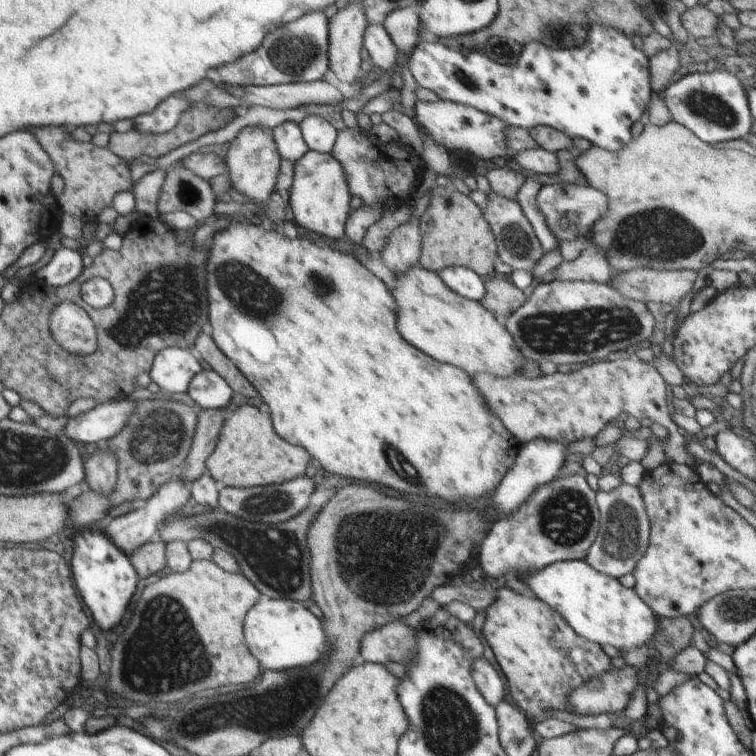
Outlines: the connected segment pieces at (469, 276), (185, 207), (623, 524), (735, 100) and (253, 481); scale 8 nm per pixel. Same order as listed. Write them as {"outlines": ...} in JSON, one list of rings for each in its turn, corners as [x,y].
{"outlines":[[[[446,267],[440,272],[441,279],[449,289],[469,298],[481,302],[485,295],[485,280],[472,269],[466,267]]],[[[186,167],[166,170],[157,202],[161,214],[187,212],[198,222],[214,218],[215,195],[210,183]]],[[[624,482],[610,492],[598,491],[597,503],[601,517],[596,540],[589,546],[585,561],[598,572],[619,579],[633,575],[638,561],[645,555],[649,545],[651,524],[639,487]]],[[[728,71],[689,74],[668,85],[664,98],[672,120],[688,126],[698,138],[711,145],[736,138],[746,139],[751,132],[754,118],[748,104],[747,90],[738,77]]],[[[247,404],[224,417],[205,468],[221,486],[263,487],[304,475],[311,459],[305,448],[290,444],[275,431],[271,414],[260,412],[257,407]]]]}

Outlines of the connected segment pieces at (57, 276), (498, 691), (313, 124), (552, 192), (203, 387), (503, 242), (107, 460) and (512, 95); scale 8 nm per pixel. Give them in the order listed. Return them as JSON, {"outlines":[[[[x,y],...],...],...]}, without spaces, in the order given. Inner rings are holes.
{"outlines":[[[[62,247],[54,252],[50,262],[37,274],[50,286],[61,287],[73,283],[85,269],[81,254],[75,250]]],[[[480,657],[472,663],[472,678],[486,699],[488,704],[495,707],[500,704],[504,698],[504,682],[500,678],[500,674],[492,667],[492,664],[485,658]]],[[[316,114],[308,115],[299,122],[299,127],[310,151],[331,152],[338,130],[327,118]]],[[[568,181],[553,185],[544,185],[537,194],[536,202],[545,216],[547,225],[551,228],[557,242],[574,240],[576,234],[587,236],[593,230],[597,221],[604,216],[609,208],[607,196],[589,184],[571,184]]],[[[202,369],[190,381],[187,393],[204,412],[224,409],[232,398],[233,390],[214,369]]],[[[492,190],[488,194],[490,195],[490,200],[486,207],[485,205],[482,206],[482,210],[484,218],[488,221],[497,242],[497,256],[513,270],[534,270],[534,265],[538,264],[538,260],[544,256],[545,252],[532,225],[524,216],[518,200],[511,201],[498,196]]],[[[105,445],[99,447],[87,460],[88,486],[100,494],[109,495],[117,483],[117,456]]],[[[591,25],[589,27],[587,40],[579,47],[571,49],[564,49],[561,47],[560,49],[550,50],[550,48],[546,48],[546,46],[542,46],[542,44],[528,44],[528,46],[522,50],[522,54],[520,54],[518,64],[514,64],[513,66],[507,66],[492,61],[480,50],[468,51],[465,53],[458,49],[450,48],[438,40],[427,39],[422,40],[422,42],[415,46],[410,57],[410,62],[413,78],[417,80],[419,86],[428,88],[428,90],[432,90],[432,92],[436,92],[436,94],[444,100],[473,106],[480,112],[485,112],[498,119],[502,119],[510,127],[531,129],[538,125],[546,125],[555,128],[560,132],[564,132],[564,134],[567,134],[571,139],[586,138],[586,140],[591,142],[592,145],[599,146],[610,152],[620,150],[621,148],[624,148],[625,144],[630,142],[630,139],[632,138],[630,130],[632,130],[632,126],[634,126],[638,120],[645,120],[650,96],[652,96],[653,92],[649,75],[649,58],[645,55],[643,50],[638,50],[638,48],[634,47],[630,37],[627,37],[623,32],[620,32],[618,29],[613,29],[609,25]]]]}

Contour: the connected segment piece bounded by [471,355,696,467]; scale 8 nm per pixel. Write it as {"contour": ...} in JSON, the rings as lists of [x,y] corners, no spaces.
{"contour":[[[635,355],[584,365],[580,370],[566,374],[556,372],[526,378],[519,374],[499,377],[478,373],[471,380],[484,396],[491,413],[503,422],[521,445],[538,439],[556,441],[562,445],[593,439],[606,425],[620,423],[624,415],[632,414],[639,421],[648,418],[669,430],[670,439],[663,444],[667,462],[689,467],[696,464],[686,450],[688,443],[680,434],[679,426],[670,418],[666,401],[667,382],[652,362],[642,361]]]}

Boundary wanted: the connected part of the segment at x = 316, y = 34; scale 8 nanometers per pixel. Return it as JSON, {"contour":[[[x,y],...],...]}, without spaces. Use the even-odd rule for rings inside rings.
{"contour":[[[318,11],[305,14],[296,22],[286,24],[284,28],[278,28],[276,32],[266,36],[266,50],[262,44],[262,48],[250,54],[250,58],[244,56],[238,64],[226,64],[218,68],[223,84],[228,87],[259,87],[324,79],[329,68],[328,25],[329,18]]]}

